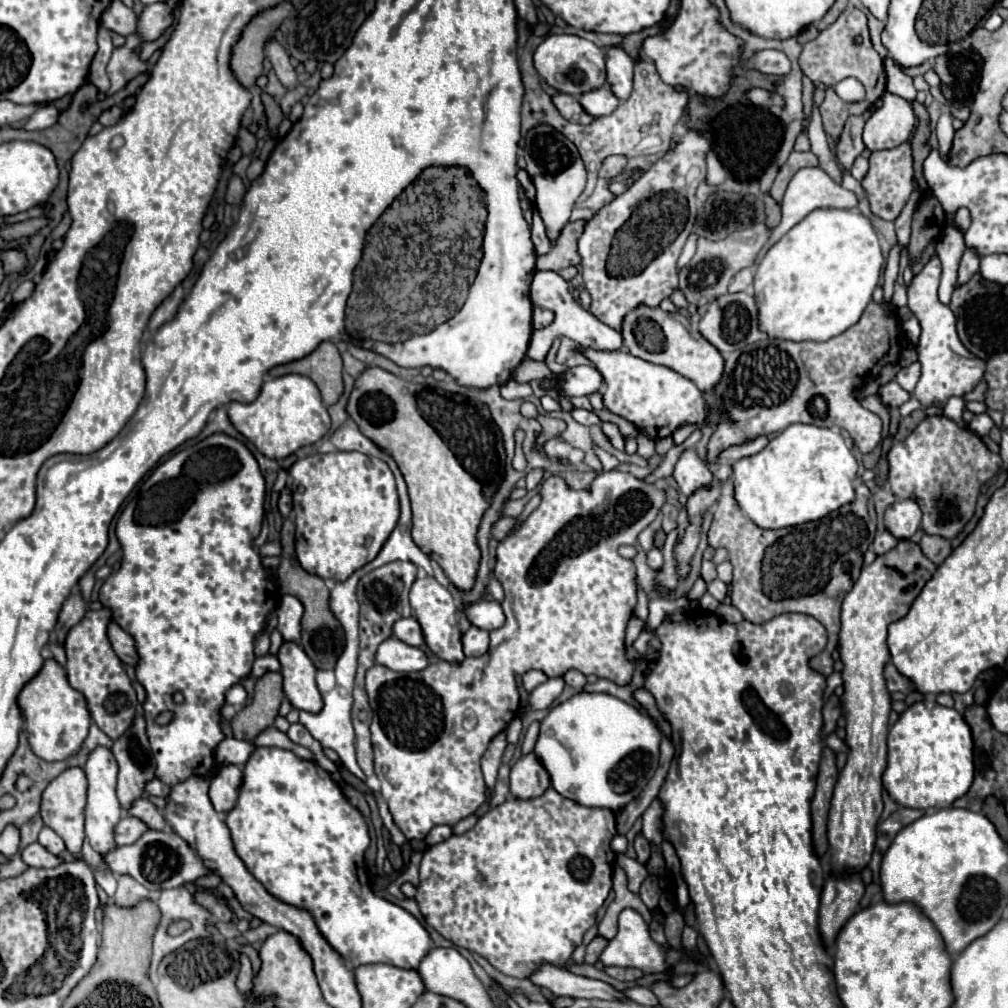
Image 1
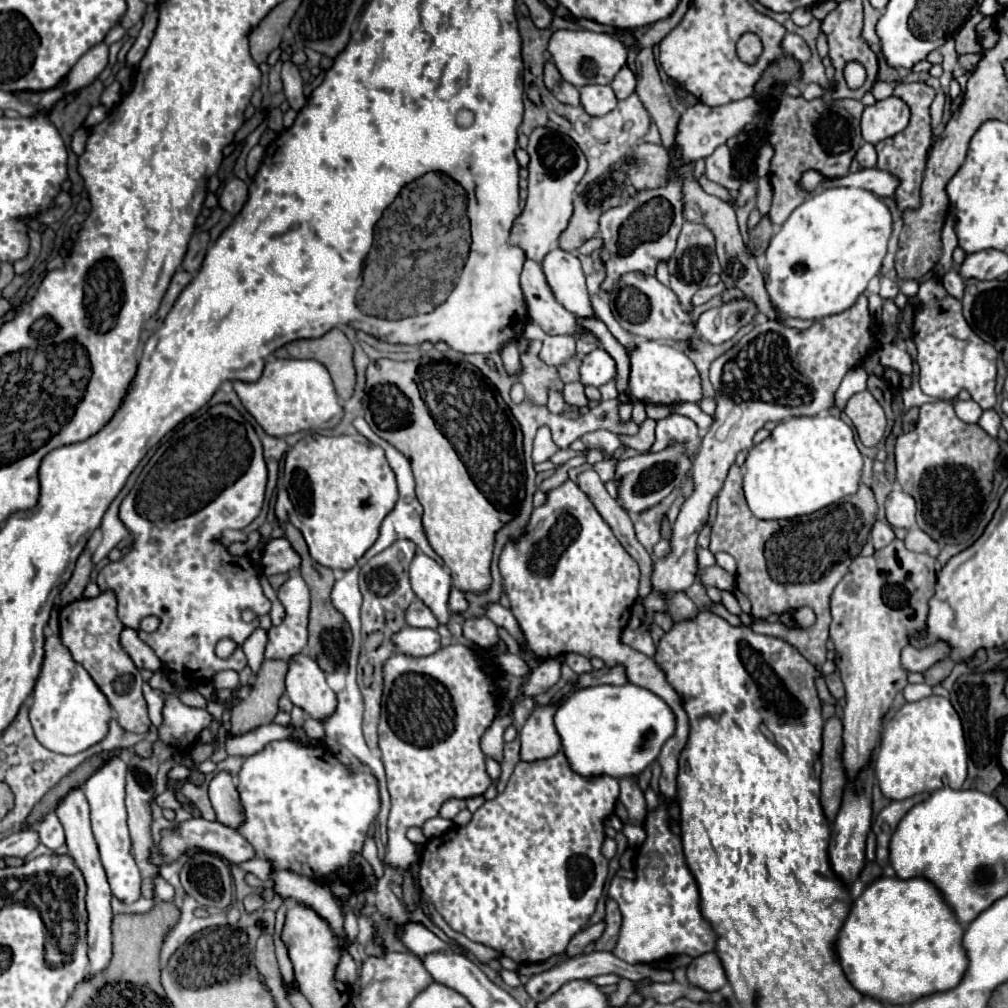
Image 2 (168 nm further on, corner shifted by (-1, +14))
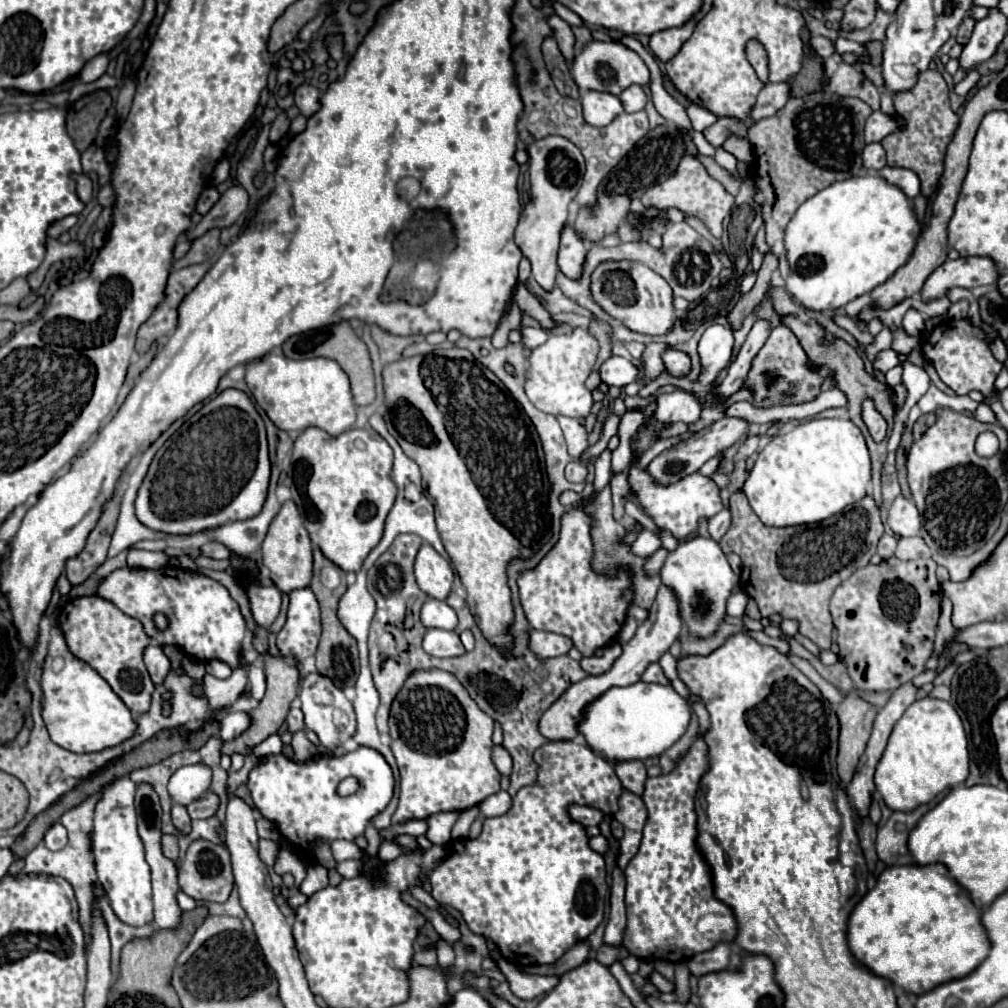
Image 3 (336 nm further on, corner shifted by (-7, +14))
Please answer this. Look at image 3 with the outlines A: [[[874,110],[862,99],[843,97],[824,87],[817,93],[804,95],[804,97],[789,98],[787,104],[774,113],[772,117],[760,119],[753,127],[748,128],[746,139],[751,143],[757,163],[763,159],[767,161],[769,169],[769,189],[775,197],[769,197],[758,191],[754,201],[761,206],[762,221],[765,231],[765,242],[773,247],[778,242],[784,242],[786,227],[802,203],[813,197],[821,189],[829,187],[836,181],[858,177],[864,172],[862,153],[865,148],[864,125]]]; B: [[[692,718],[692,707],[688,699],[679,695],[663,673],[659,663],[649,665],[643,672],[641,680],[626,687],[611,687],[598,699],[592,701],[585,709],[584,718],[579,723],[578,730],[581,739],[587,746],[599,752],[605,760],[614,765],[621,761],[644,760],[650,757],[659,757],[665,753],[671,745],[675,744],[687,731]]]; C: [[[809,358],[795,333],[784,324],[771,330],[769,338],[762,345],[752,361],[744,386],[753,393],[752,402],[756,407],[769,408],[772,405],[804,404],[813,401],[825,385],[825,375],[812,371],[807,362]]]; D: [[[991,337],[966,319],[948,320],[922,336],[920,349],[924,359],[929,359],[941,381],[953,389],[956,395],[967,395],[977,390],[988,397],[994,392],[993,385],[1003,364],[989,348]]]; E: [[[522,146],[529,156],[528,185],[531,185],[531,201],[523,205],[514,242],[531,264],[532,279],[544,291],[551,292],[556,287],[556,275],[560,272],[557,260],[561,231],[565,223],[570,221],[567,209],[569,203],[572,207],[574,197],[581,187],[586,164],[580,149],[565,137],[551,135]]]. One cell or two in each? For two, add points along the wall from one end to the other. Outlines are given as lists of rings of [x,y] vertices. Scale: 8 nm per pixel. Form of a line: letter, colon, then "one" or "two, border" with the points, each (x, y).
A: one
B: two, border (641, 680), (655, 682), (668, 684)
C: one
D: one
E: one

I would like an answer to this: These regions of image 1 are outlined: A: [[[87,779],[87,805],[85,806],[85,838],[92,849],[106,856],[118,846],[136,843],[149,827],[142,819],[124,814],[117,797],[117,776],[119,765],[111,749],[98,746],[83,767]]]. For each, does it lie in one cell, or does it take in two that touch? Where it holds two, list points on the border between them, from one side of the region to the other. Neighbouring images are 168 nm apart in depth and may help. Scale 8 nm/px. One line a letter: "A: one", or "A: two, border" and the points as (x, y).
A: two, border (124, 814), (114, 827), (114, 840), (119, 845)

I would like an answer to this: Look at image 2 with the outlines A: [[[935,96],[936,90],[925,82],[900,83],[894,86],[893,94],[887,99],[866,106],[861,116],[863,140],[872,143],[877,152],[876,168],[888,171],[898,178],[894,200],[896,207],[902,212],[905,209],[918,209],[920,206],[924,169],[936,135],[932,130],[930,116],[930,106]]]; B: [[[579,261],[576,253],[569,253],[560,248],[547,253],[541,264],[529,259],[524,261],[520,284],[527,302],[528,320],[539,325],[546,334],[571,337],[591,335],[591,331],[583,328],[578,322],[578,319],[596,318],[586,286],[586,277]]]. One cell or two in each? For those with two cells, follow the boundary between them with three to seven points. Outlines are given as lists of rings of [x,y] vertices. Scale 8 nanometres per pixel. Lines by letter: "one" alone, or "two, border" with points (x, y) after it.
A: two, border (893, 94), (898, 96), (909, 109), (909, 121), (901, 130), (883, 138), (874, 146)
B: two, border (540, 264), (552, 295), (578, 318)

